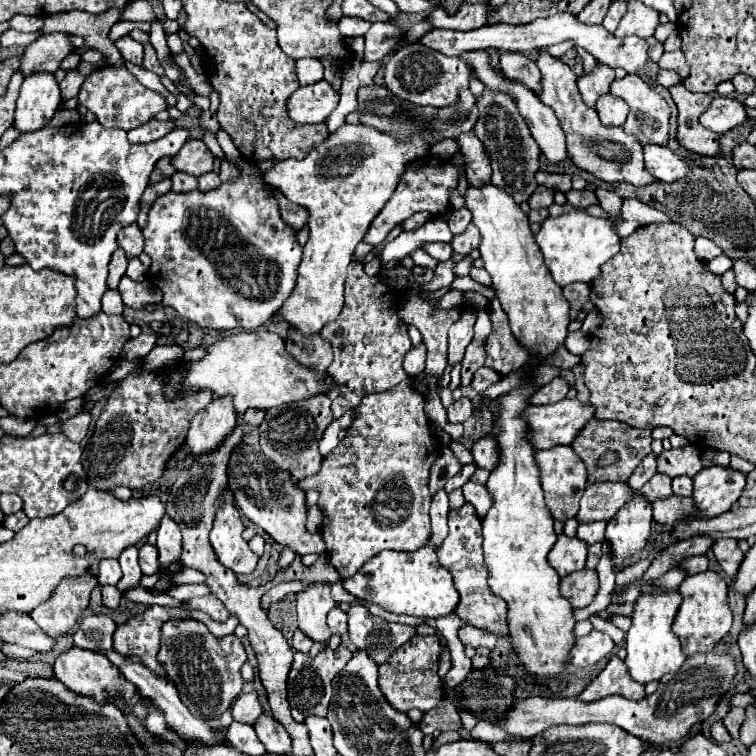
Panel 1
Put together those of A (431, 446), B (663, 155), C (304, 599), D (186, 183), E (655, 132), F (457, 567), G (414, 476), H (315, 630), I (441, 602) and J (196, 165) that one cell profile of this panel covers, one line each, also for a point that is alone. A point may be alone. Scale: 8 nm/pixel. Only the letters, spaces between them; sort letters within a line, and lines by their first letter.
A G
B
C H
D
E
F
I
J

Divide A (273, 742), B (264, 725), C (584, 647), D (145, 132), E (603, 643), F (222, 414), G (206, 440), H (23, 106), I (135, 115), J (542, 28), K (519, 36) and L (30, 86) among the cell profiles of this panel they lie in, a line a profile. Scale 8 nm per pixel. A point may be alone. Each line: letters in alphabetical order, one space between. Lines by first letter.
A B
C E
D
F G
H L
I
J K

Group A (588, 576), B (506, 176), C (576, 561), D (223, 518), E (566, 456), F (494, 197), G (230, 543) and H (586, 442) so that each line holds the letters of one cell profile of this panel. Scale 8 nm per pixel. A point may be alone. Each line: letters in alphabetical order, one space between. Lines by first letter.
A
B
C
D G
E
F
H

